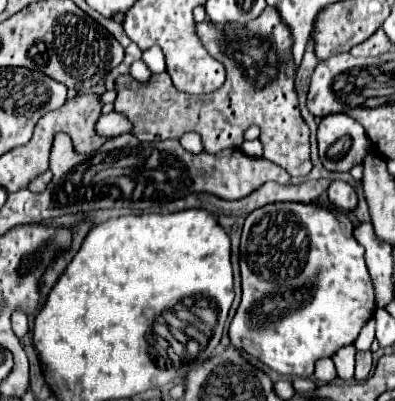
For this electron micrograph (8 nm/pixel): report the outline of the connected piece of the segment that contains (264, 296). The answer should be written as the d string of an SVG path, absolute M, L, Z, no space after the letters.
M278 202L278 204L268 204L262 206L258 210L254 210L242 228L242 244L240 244L240 270L242 270L242 302L236 310L236 316L230 324L228 336L234 348L248 352L250 356L254 356L256 360L260 360L262 364L266 364L270 370L278 372L278 374L286 374L286 376L300 376L300 378L310 378L314 374L314 364L320 358L330 358L334 356L342 346L354 344L362 326L374 316L374 308L376 308L376 300L374 300L374 288L372 288L372 278L368 274L366 262L364 262L364 250L362 246L356 242L354 234L352 234L354 226L350 222L350 218L342 212L338 212L334 206L330 204L320 204L320 202L310 202L310 204L300 204L300 202Z

